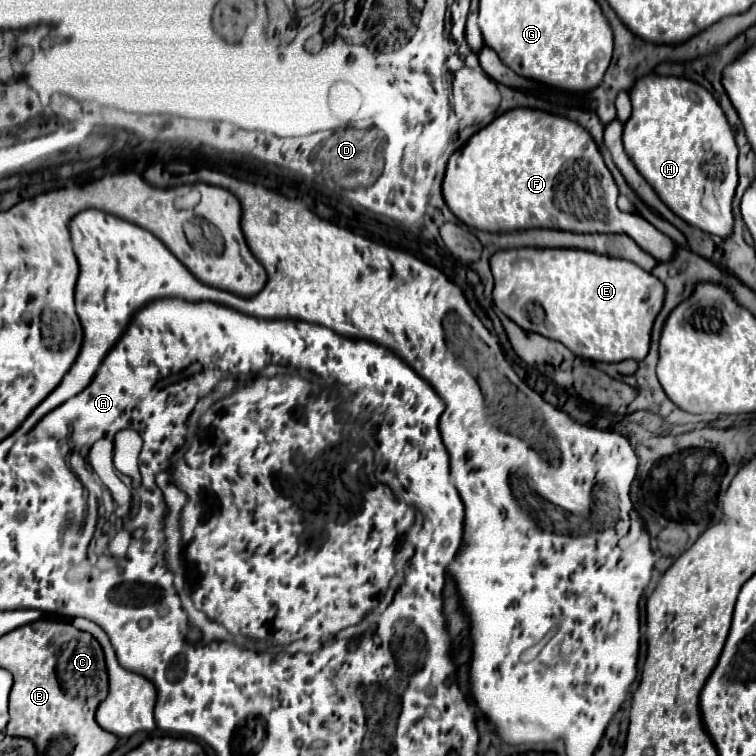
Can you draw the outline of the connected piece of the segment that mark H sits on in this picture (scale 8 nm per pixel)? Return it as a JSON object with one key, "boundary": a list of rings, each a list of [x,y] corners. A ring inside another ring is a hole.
{"boundary":[[[653,73],[641,77],[629,97],[633,113],[623,129],[623,145],[637,171],[675,215],[707,233],[727,237],[733,229],[731,201],[739,151],[715,97],[695,81]]]}

